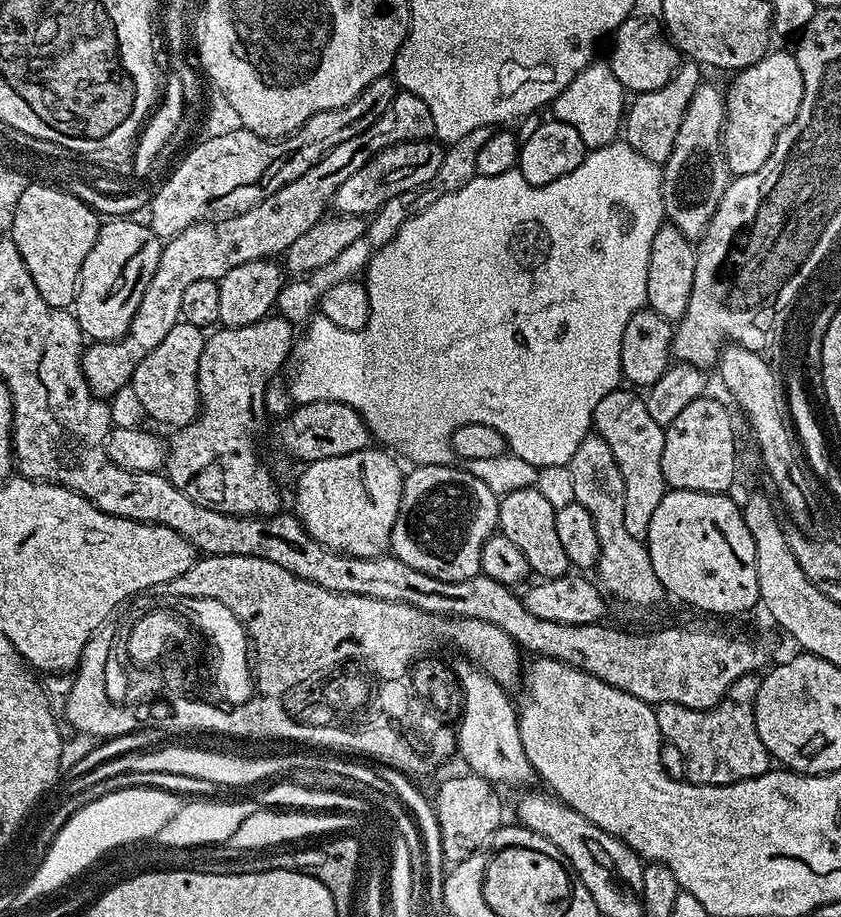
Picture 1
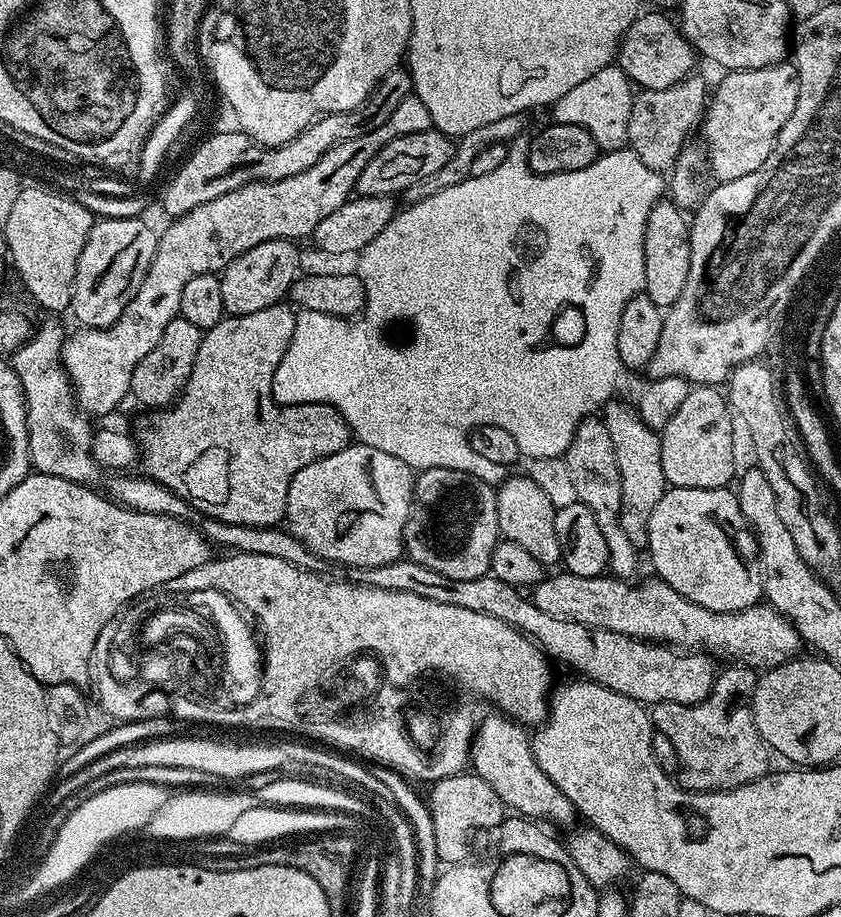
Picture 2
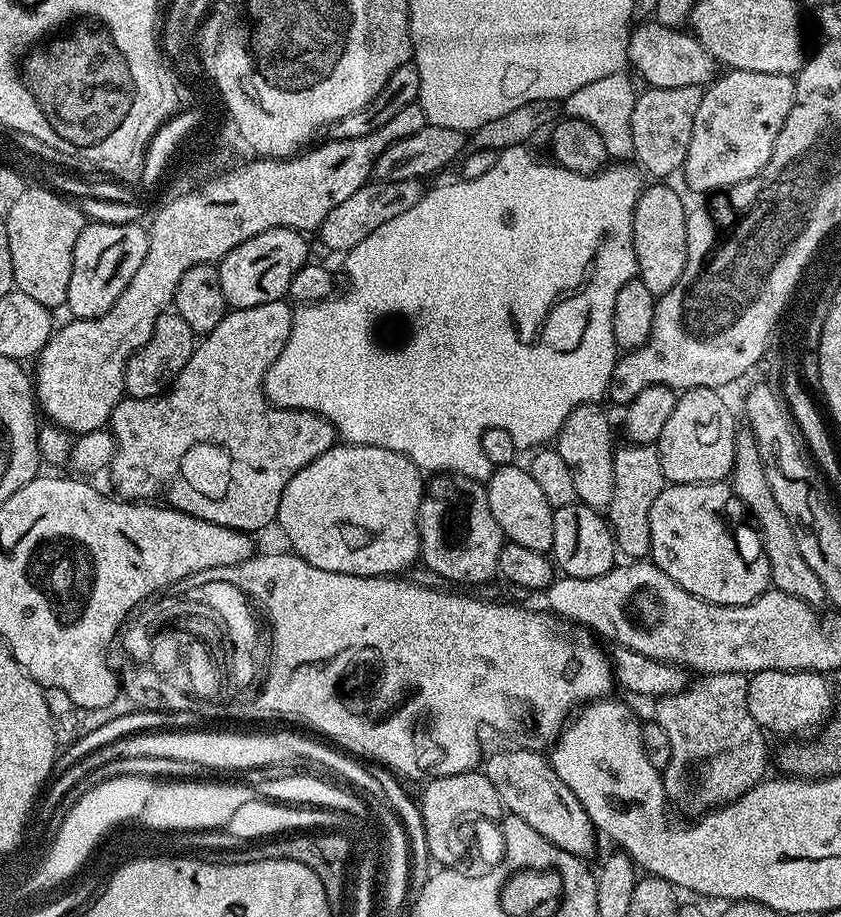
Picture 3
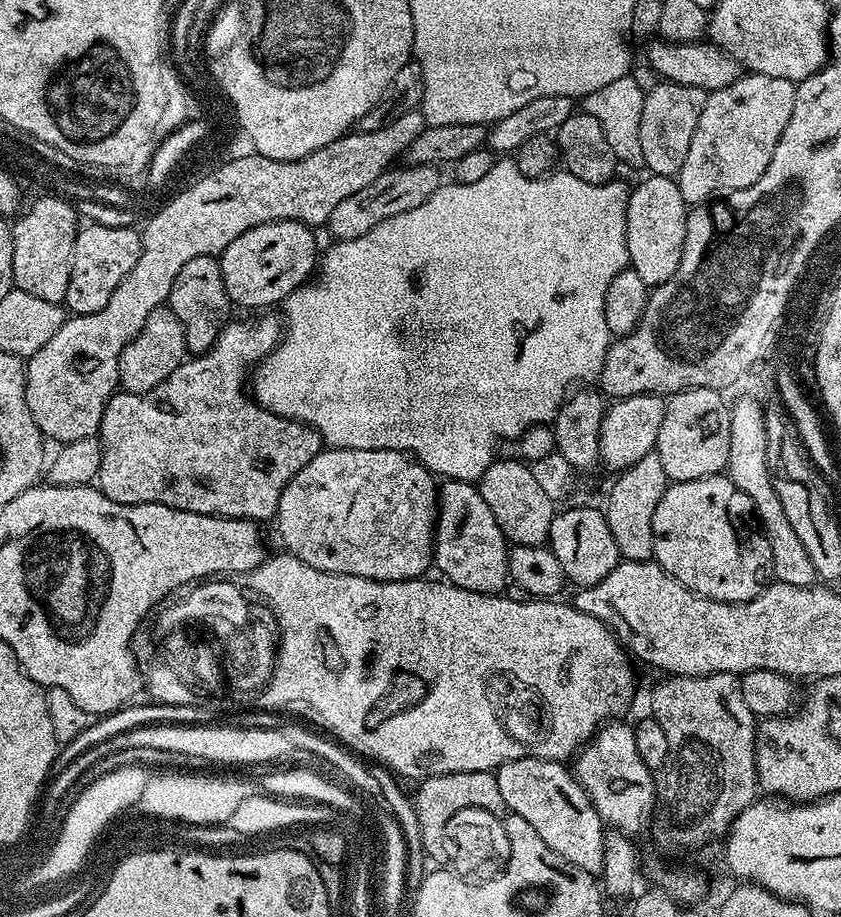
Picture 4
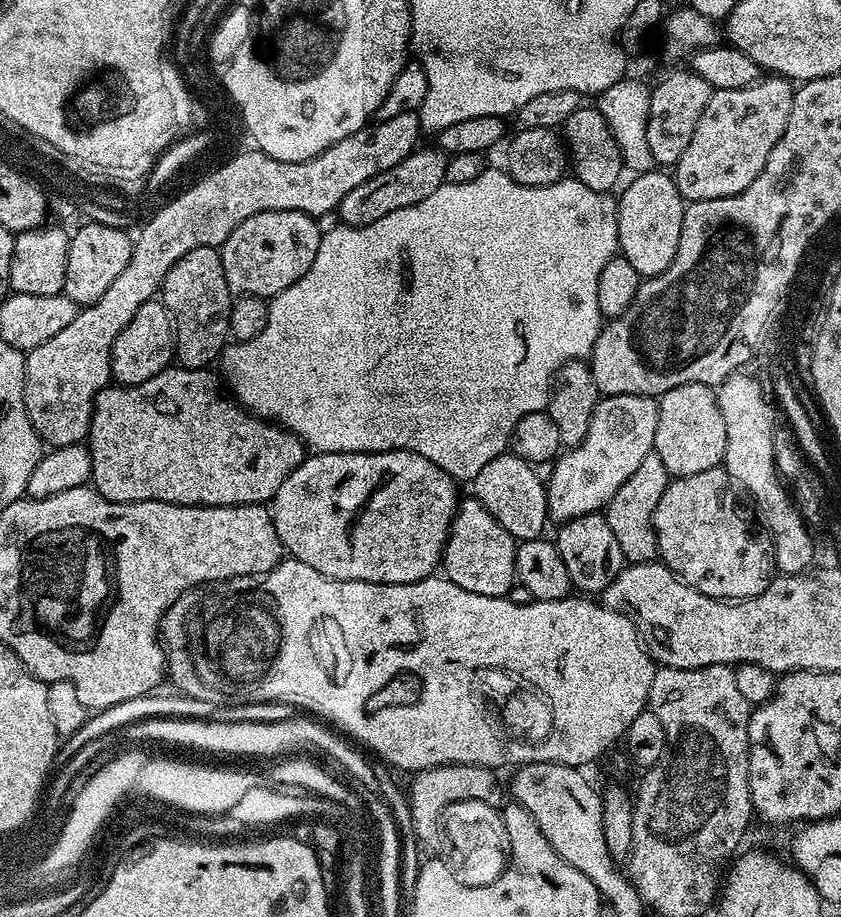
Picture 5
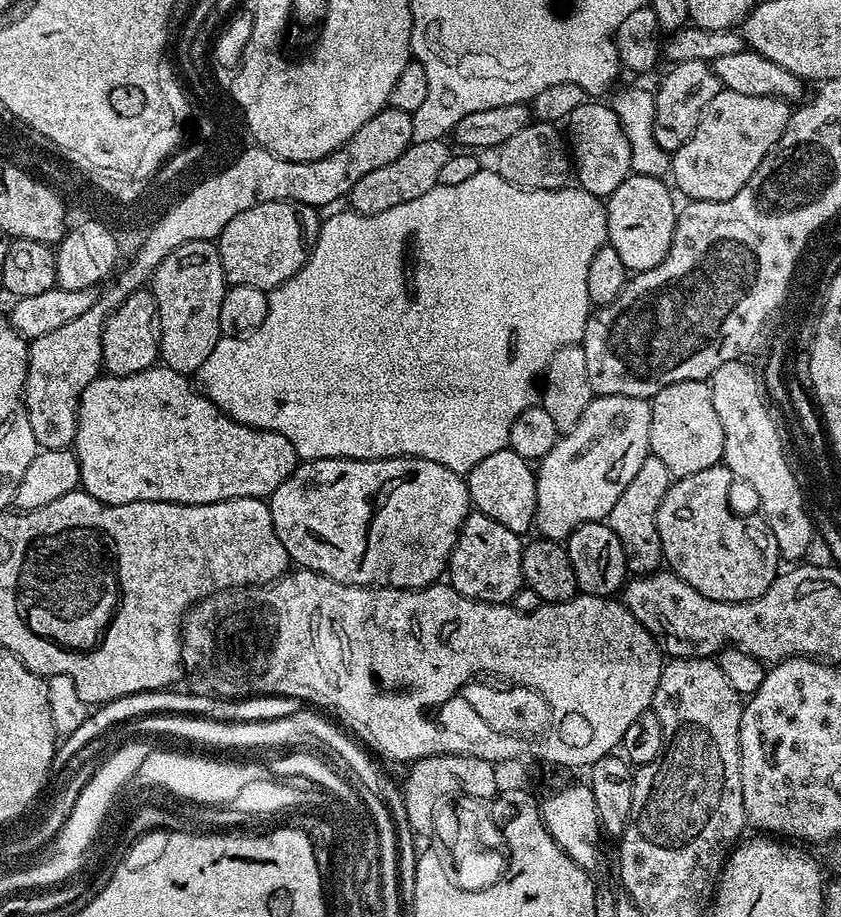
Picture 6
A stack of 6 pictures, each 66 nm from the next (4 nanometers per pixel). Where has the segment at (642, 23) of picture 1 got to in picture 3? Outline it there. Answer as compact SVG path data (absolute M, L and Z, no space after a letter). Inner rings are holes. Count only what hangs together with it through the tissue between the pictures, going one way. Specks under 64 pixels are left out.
M655 22L637 23L628 40L628 64L650 88L673 88L674 86L704 86L713 79L712 55L700 45L691 31L667 28Z

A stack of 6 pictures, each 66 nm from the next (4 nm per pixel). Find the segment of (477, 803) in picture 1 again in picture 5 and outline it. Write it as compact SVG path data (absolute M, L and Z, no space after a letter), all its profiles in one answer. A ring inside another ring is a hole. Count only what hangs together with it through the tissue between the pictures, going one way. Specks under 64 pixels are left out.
M443 764L415 773L411 777L412 789L409 790L408 788L406 795L417 841L424 846L429 844L433 850L441 847L440 815L451 804L461 803L460 805L463 805L465 802L473 800L499 809L505 803L506 792L505 789L504 792L500 789L500 780L496 776L499 775L493 769L474 766L473 764Z

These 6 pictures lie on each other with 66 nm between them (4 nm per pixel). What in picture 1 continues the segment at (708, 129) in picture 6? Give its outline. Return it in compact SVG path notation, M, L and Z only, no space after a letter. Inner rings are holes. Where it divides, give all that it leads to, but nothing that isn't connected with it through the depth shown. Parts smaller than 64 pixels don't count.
M768 51L754 66L739 69L735 73L732 85L726 88L724 98L724 157L728 163L729 173L733 177L745 176L774 150L778 142L778 134L794 122L798 114L798 106L802 106L804 83L802 70L798 70L798 62L791 51Z

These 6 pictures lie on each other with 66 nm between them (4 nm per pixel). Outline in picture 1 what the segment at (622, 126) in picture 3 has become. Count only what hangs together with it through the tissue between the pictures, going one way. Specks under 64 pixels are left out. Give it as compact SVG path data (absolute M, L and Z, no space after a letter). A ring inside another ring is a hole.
M593 59L591 64L586 65L550 105L551 115L562 123L574 126L588 150L613 143L621 135L626 111L626 89L618 78L614 78L611 63L600 59Z

